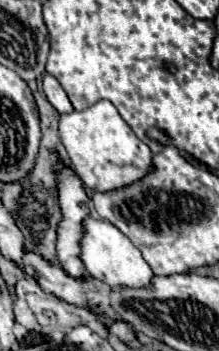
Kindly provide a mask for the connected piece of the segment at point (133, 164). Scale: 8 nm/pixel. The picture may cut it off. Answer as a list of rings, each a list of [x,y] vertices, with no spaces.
[[[99,100],[85,110],[73,110],[71,114],[61,114],[59,118],[61,142],[67,148],[71,164],[79,174],[81,182],[89,188],[107,192],[111,188],[121,188],[139,180],[143,172],[151,166],[151,150],[143,144],[119,116],[117,108],[109,100]]]

